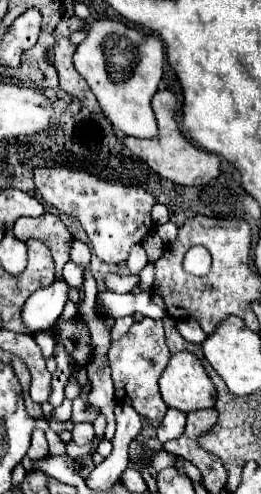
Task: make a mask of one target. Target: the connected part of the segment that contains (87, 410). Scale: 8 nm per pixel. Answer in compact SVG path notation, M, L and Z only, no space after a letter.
M81 396L73 400L73 420L75 422L93 422L99 414L101 414L99 408L93 408L87 402L83 402Z

